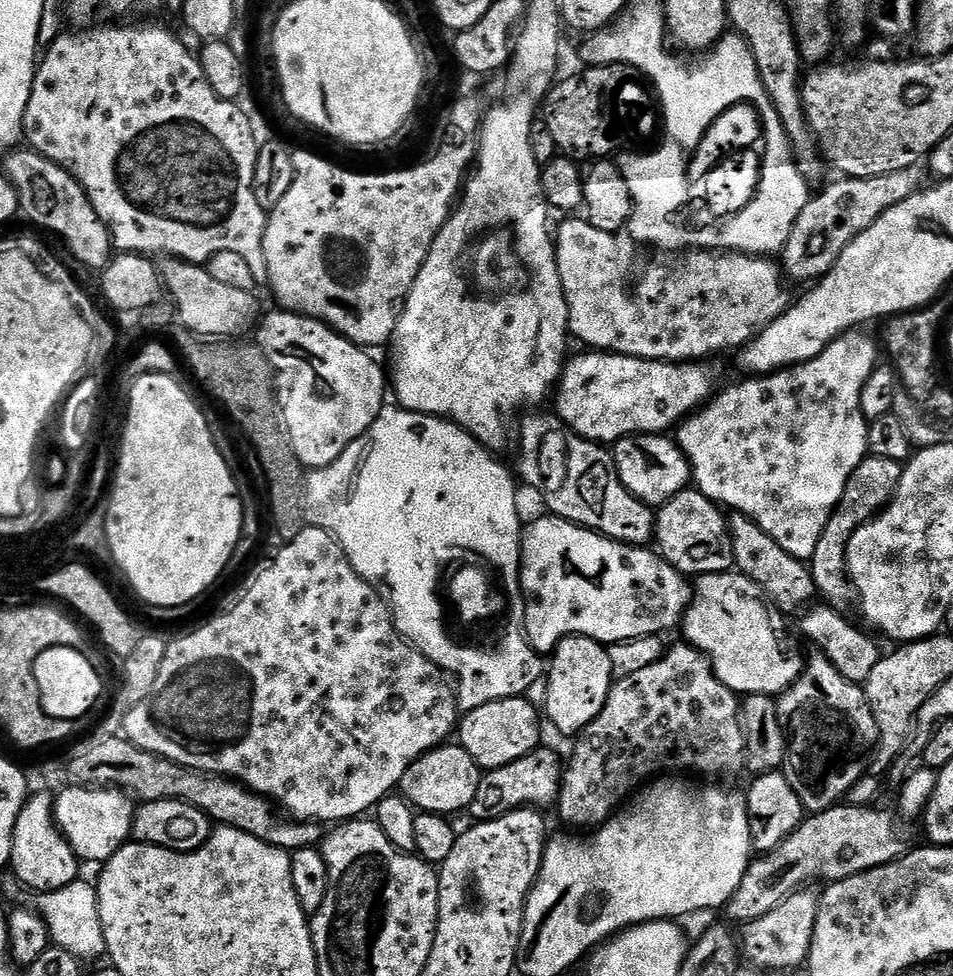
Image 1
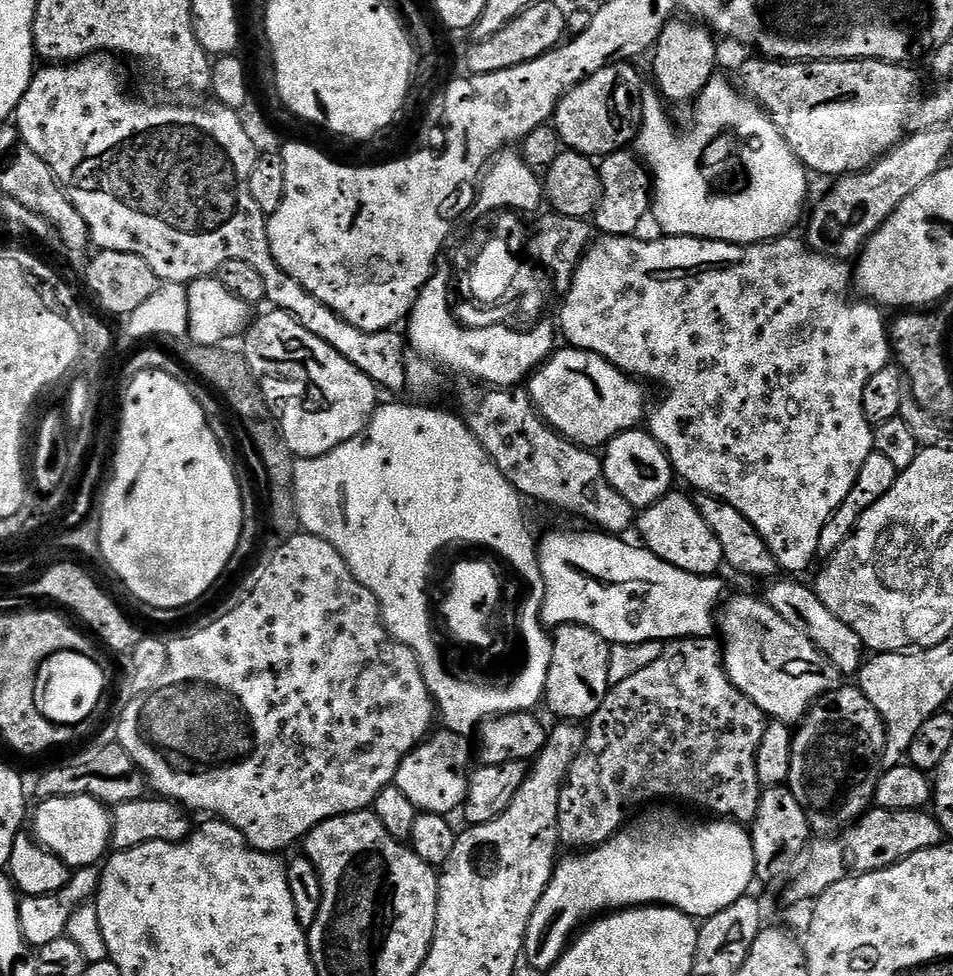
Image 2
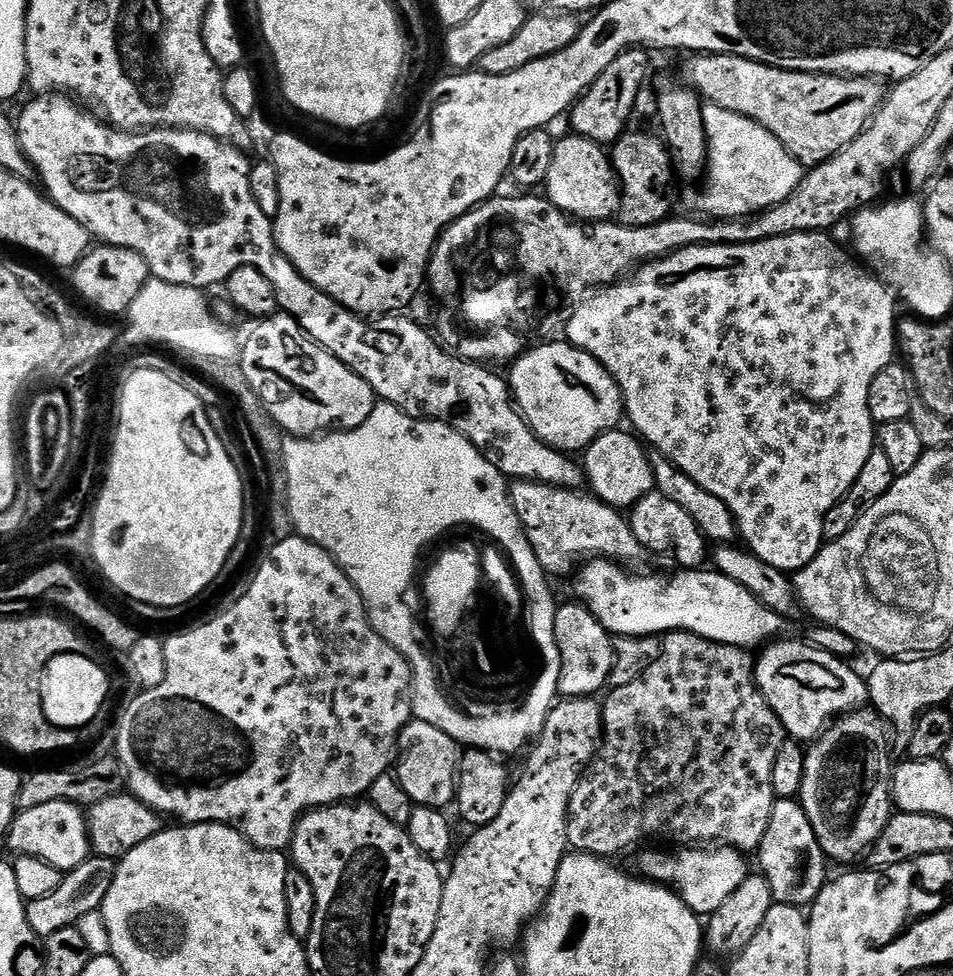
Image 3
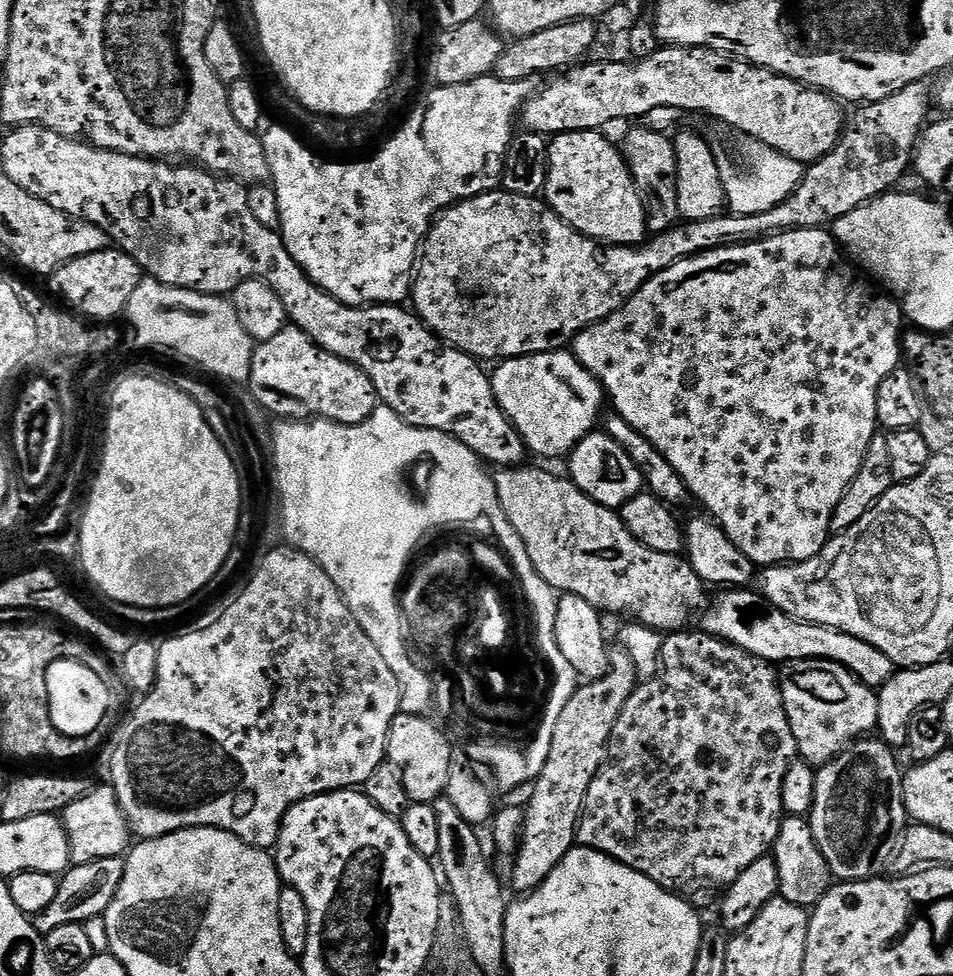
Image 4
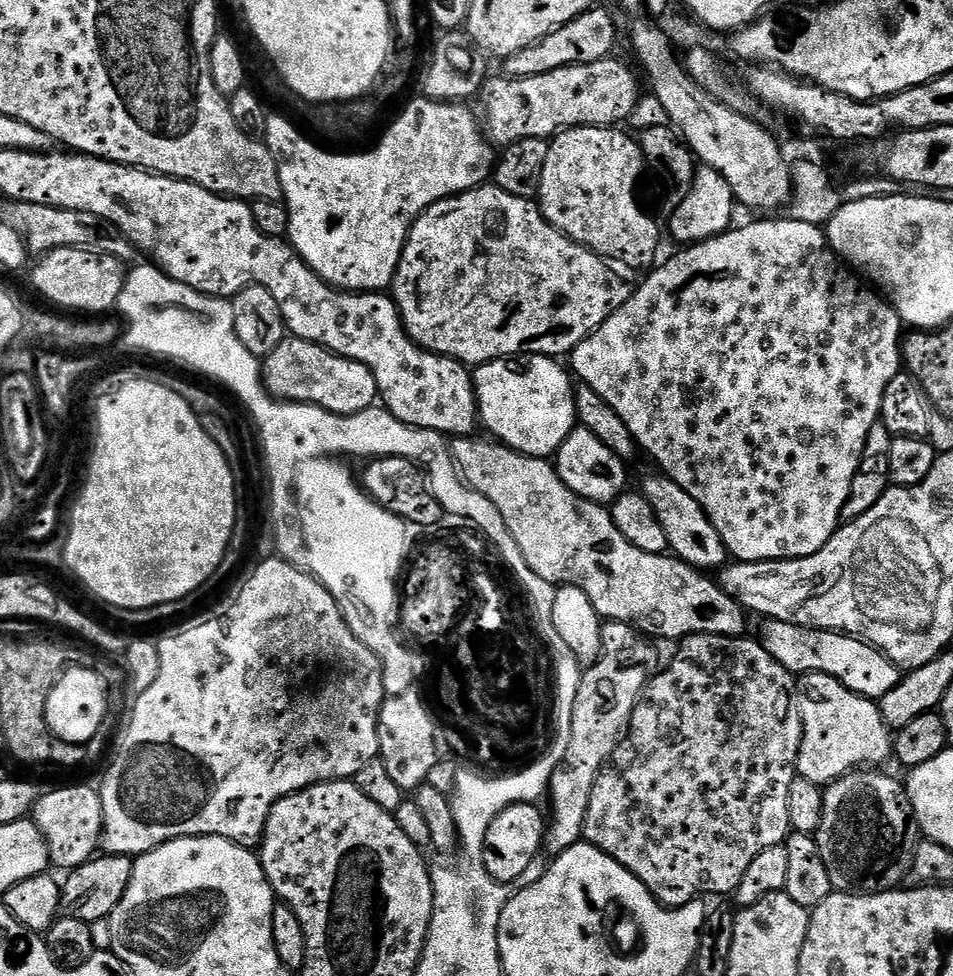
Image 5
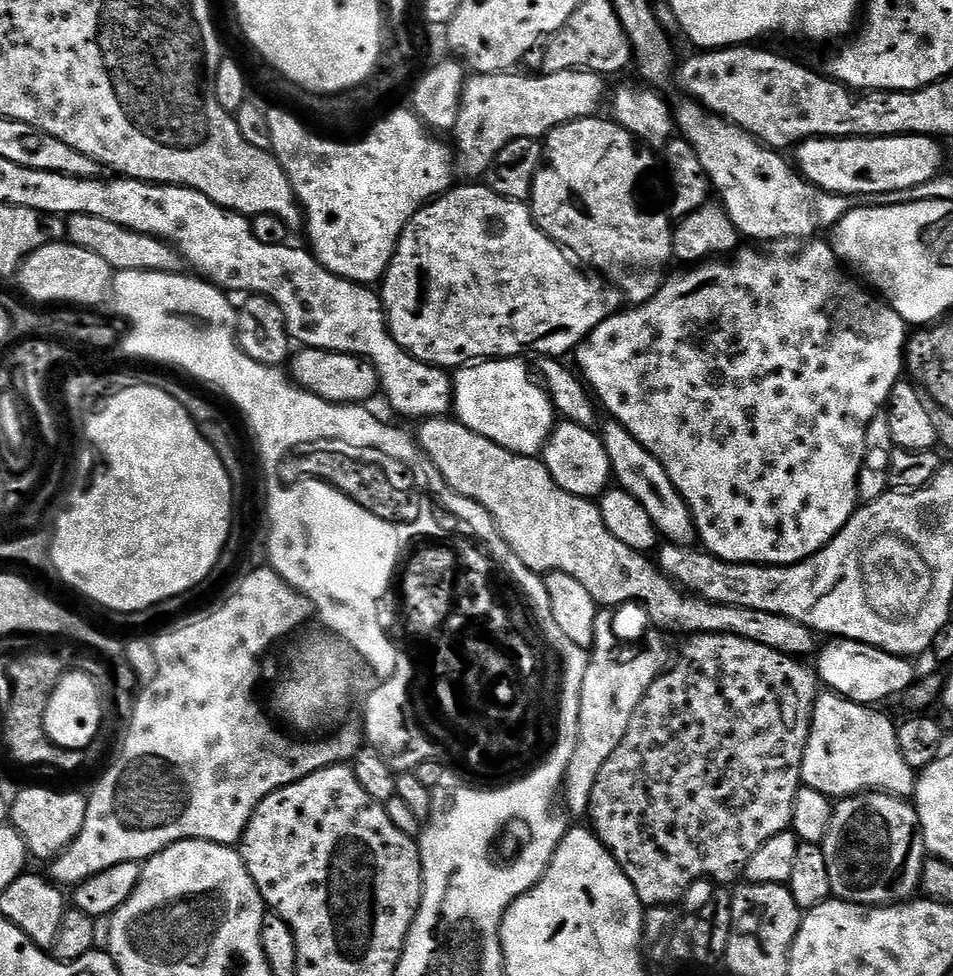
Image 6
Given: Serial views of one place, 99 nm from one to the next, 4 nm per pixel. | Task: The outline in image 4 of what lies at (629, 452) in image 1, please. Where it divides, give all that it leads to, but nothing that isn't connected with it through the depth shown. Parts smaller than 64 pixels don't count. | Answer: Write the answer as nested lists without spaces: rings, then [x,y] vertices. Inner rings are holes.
[[[593,430],[567,457],[567,475],[594,502],[613,510],[619,510],[623,504],[630,502],[645,487],[644,475],[634,466],[630,454],[622,450],[614,438],[610,438],[607,431]]]

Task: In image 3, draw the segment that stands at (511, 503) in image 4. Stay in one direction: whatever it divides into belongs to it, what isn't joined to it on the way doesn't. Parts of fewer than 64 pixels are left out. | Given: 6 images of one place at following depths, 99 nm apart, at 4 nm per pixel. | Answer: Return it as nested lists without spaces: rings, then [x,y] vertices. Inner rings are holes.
[[[533,480],[515,481],[510,491],[512,505],[524,526],[526,538],[549,577],[564,576],[568,571],[571,573],[577,567],[576,560],[580,559],[583,561],[585,558],[603,558],[613,562],[628,562],[624,560],[640,560],[646,556],[646,549],[638,542],[638,538],[634,538],[631,523],[625,517],[623,520],[620,517],[623,515],[617,509],[608,504],[601,504],[591,494],[579,496],[579,491],[555,488],[553,484],[539,484]]]

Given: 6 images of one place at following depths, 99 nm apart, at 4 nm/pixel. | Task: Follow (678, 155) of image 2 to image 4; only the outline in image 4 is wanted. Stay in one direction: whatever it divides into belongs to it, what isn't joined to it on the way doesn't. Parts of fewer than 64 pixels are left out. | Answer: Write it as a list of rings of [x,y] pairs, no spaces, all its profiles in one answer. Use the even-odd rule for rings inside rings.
[[[754,140],[745,145],[744,160],[738,161],[737,164],[727,158],[720,161],[726,208],[729,213],[738,216],[762,214],[762,210],[778,206],[800,185],[806,171],[805,165],[799,164],[794,158],[786,158],[786,154],[762,142]]]

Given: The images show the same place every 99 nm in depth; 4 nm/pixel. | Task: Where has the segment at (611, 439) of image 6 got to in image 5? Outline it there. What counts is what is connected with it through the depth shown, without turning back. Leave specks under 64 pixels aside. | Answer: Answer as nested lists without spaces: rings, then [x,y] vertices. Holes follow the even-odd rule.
[[[663,474],[648,476],[640,486],[640,493],[649,502],[651,508],[658,515],[662,530],[666,533],[669,551],[677,559],[686,562],[692,568],[703,572],[714,572],[725,567],[729,561],[728,551],[718,537],[718,530],[714,529],[708,515],[694,498],[687,494],[677,483]]]

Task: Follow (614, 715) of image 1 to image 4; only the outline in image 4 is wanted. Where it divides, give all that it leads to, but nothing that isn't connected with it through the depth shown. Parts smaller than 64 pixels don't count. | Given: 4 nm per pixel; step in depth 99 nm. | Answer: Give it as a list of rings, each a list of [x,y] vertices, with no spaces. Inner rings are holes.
[[[681,630],[665,635],[659,672],[651,680],[637,683],[626,706],[622,706],[618,722],[614,722],[612,737],[608,739],[604,765],[596,771],[596,777],[590,782],[590,790],[586,790],[580,821],[576,827],[576,844],[579,847],[592,848],[595,852],[606,854],[630,870],[646,874],[646,878],[669,890],[684,890],[680,888],[695,880],[709,880],[712,884],[720,884],[719,886],[730,885],[742,870],[746,870],[746,866],[751,866],[758,862],[758,858],[771,853],[772,845],[778,838],[780,821],[785,815],[782,806],[782,778],[786,778],[786,770],[790,770],[790,766],[798,759],[794,730],[790,730],[790,722],[786,718],[777,669],[767,660],[733,644],[727,644],[717,636],[710,636],[703,630],[692,631]]]

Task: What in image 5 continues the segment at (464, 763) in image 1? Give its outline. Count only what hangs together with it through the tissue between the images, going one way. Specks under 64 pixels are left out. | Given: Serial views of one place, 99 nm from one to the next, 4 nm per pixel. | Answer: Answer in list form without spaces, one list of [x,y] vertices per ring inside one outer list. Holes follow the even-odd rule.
[[[411,690],[401,696],[388,696],[378,722],[378,759],[386,766],[390,778],[394,778],[406,794],[415,793],[417,788],[428,783],[430,770],[442,759],[441,725],[433,715],[433,709],[417,692]]]

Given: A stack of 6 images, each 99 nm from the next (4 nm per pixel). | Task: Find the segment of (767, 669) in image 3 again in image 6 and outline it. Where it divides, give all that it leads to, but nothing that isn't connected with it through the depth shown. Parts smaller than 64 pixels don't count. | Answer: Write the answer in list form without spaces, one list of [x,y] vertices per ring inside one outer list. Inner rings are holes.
[[[831,690],[821,691],[812,708],[812,729],[800,763],[803,787],[813,788],[833,798],[859,796],[866,792],[886,792],[889,796],[911,797],[916,791],[917,773],[910,766],[906,766],[902,750],[898,750],[896,729],[897,725],[891,724],[875,707],[856,704]]]

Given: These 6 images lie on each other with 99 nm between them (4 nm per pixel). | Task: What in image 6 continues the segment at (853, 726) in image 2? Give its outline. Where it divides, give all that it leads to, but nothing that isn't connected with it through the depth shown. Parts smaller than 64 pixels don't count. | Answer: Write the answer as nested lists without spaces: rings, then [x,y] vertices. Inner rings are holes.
[[[866,792],[843,797],[833,807],[830,830],[822,845],[826,858],[826,874],[830,874],[832,896],[847,904],[864,904],[867,908],[886,908],[890,904],[909,903],[920,892],[920,875],[926,859],[924,837],[920,835],[920,819],[907,799],[886,792]]]

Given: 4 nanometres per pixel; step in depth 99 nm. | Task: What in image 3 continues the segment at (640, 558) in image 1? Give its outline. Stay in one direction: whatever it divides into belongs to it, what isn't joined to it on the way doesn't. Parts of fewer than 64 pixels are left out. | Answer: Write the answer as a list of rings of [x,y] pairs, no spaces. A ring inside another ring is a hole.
[[[603,558],[589,559],[583,567],[575,573],[575,576],[577,575],[575,599],[588,608],[590,614],[594,614],[594,618],[598,618],[598,622],[602,622],[604,629],[613,637],[654,636],[660,638],[669,632],[689,632],[706,638],[710,642],[752,650],[755,644],[764,646],[775,641],[783,633],[780,631],[786,626],[786,620],[774,610],[761,604],[750,590],[717,570],[676,570],[673,576],[631,576],[624,569],[627,567]]]

